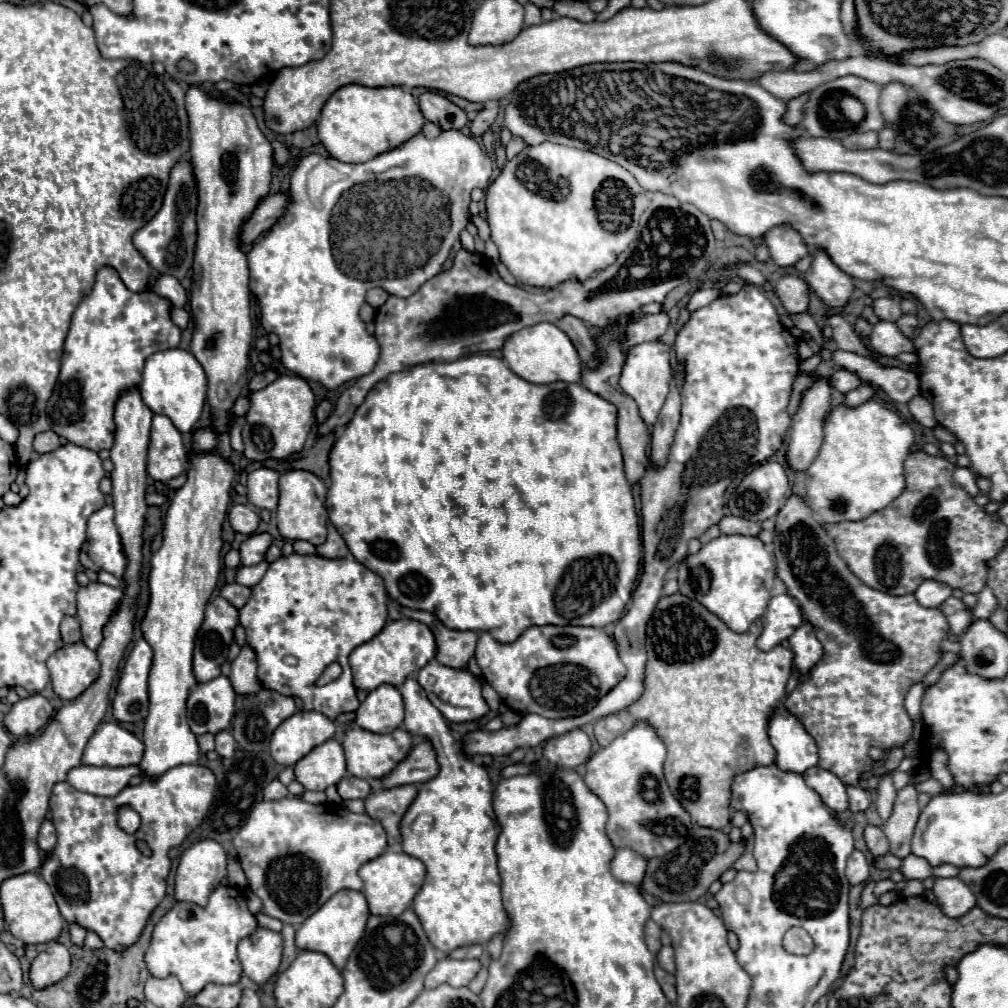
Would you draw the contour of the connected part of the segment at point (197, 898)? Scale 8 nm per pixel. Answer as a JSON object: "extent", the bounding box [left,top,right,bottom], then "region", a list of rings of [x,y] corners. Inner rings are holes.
{"extent":[174,840,226,908],"region":[[[202,840],[192,844],[180,858],[174,880],[174,898],[204,908],[210,892],[226,876],[226,862],[226,850],[218,842]]]}

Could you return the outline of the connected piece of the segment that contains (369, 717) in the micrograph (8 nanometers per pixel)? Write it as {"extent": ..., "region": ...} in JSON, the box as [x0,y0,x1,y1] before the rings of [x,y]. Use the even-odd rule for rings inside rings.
{"extent":[356,684,404,734],"region":[[[382,684],[372,690],[356,710],[356,724],[368,732],[388,734],[404,720],[404,704],[398,688]]]}

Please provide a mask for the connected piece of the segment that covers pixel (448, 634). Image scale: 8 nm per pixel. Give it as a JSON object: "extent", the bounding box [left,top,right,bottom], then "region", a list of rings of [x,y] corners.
{"extent":[400,608,478,670],"region":[[[400,608],[400,610],[402,610],[402,616],[414,618],[418,622],[426,624],[434,632],[436,644],[438,644],[436,660],[440,664],[456,668],[456,670],[468,668],[468,662],[474,656],[474,648],[476,648],[476,640],[478,640],[476,632],[450,630],[430,612],[418,612],[418,610],[410,610],[410,608]]]}

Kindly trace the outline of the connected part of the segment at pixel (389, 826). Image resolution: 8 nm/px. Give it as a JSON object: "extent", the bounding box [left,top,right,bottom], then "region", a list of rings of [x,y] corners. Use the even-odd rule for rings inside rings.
{"extent":[364,784,416,846],"region":[[[414,784],[392,788],[392,790],[380,790],[380,792],[374,792],[366,798],[366,802],[364,802],[366,814],[384,826],[390,846],[400,844],[402,838],[400,838],[398,824],[414,798],[416,798]]]}

